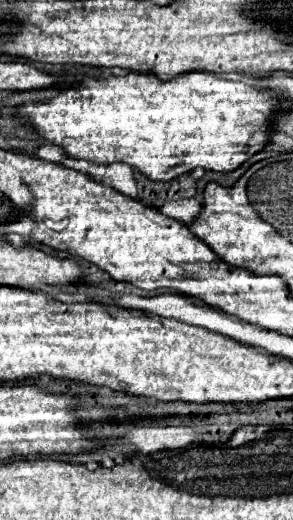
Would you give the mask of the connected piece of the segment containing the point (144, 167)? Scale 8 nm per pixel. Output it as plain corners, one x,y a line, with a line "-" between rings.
128,72
126,76
108,76
108,78
92,78
92,76
84,76
80,78
78,82
62,88
54,98
50,100
42,100
42,102
26,102
26,104
20,104
16,106
16,118
18,122
22,124
28,124
36,130
36,134
46,140
46,142
52,142
52,144
58,144
64,154
68,158
74,158
74,160
86,160
90,164
112,164
112,162
124,162
128,166
132,166
134,170
142,172
144,176
148,176
150,180
172,180
180,174
186,174
194,168
206,168
206,170
216,170
216,172
232,172
236,170
242,162
246,162
254,152
262,150
268,142
268,124
270,124
270,116
272,116
272,108
276,108
276,100
272,100
272,96
258,88
256,82
252,80
222,80
222,78
216,78
216,76
210,76
206,72
184,72
184,74
178,74
174,76
172,80
160,80
156,74
150,74
150,72

